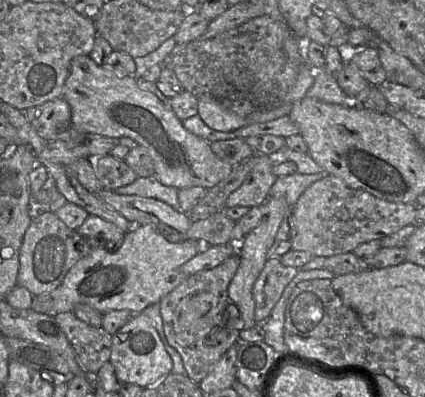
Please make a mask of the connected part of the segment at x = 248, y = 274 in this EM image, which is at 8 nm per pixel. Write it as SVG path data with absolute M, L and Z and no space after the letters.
M268 197L262 206L262 217L256 228L248 233L240 243L236 244L236 254L240 258L239 267L228 287L228 296L231 302L239 309L241 329L249 329L256 325L255 302L253 286L263 270L265 263L271 257L271 248L276 239L278 229L286 215L291 212L291 206L285 198Z

